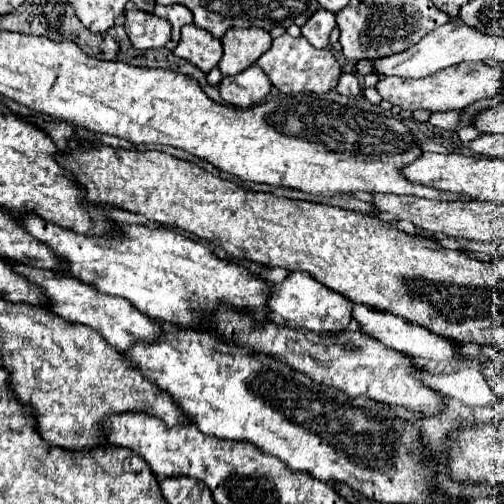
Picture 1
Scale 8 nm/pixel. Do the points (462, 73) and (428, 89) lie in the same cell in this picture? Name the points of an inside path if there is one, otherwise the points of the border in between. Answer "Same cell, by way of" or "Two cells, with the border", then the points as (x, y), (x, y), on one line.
Same cell, by way of (443, 80)

